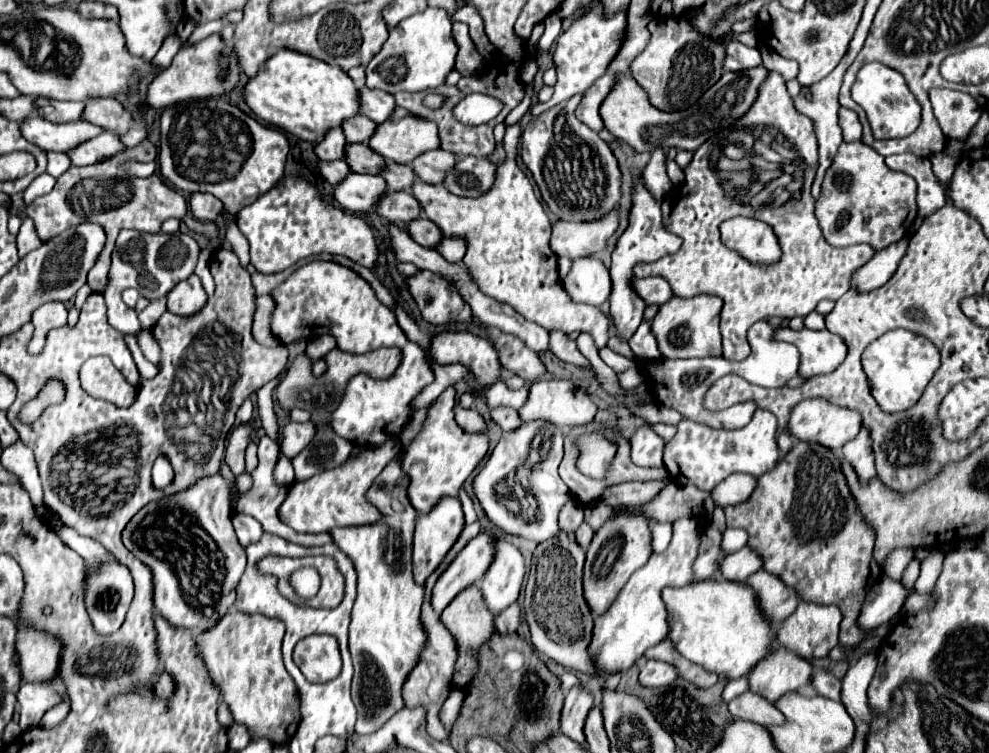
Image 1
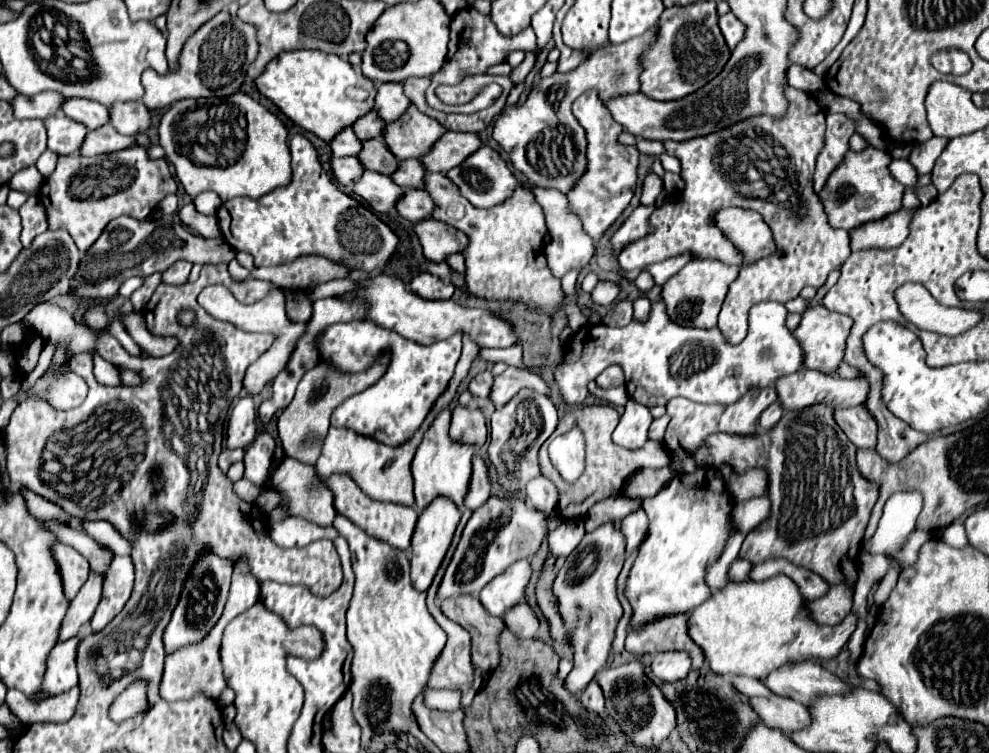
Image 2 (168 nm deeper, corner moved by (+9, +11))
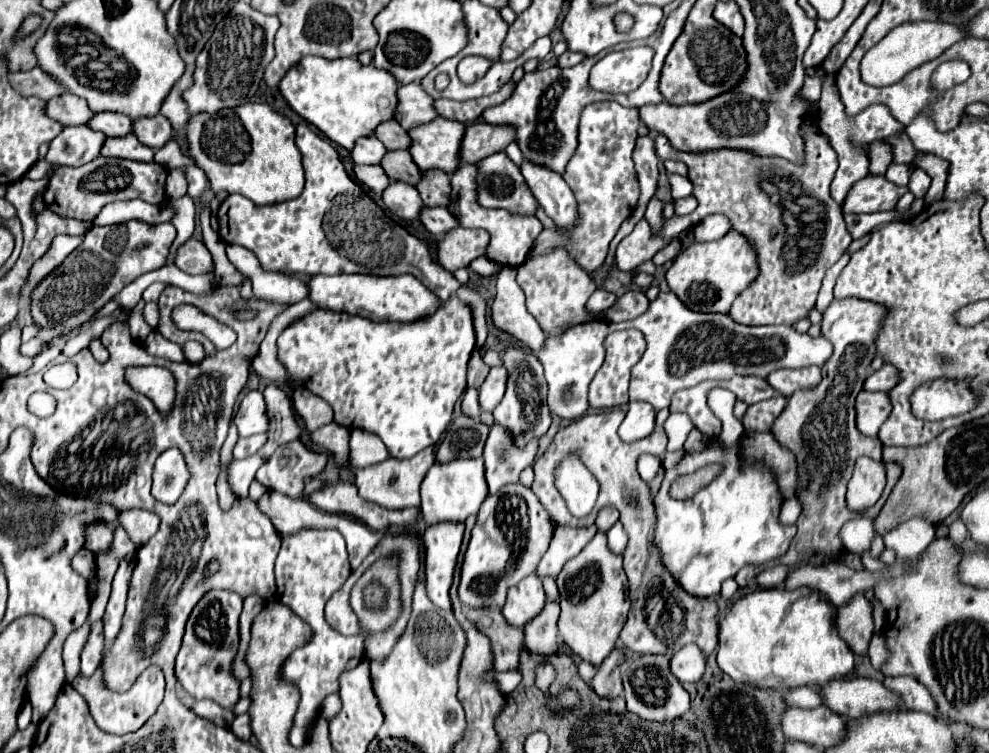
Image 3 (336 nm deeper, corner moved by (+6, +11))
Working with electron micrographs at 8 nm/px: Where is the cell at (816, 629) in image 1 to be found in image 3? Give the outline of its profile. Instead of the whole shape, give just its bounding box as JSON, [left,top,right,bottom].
[837,596,875,656]

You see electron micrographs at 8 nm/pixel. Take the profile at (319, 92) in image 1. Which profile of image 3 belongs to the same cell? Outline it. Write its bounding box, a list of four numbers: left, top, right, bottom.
[279,56,399,150]

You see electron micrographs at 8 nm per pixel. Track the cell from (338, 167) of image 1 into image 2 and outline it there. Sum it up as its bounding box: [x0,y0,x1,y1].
[330,156,364,186]

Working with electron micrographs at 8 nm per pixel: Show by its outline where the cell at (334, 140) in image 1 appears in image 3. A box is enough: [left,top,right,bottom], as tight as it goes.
[351,138,387,164]

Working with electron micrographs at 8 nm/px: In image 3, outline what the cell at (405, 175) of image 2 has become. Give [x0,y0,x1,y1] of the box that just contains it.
[417,170,451,206]

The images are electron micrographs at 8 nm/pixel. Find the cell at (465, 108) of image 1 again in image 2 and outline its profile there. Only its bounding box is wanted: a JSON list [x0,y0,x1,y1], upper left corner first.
[426,8,536,114]

